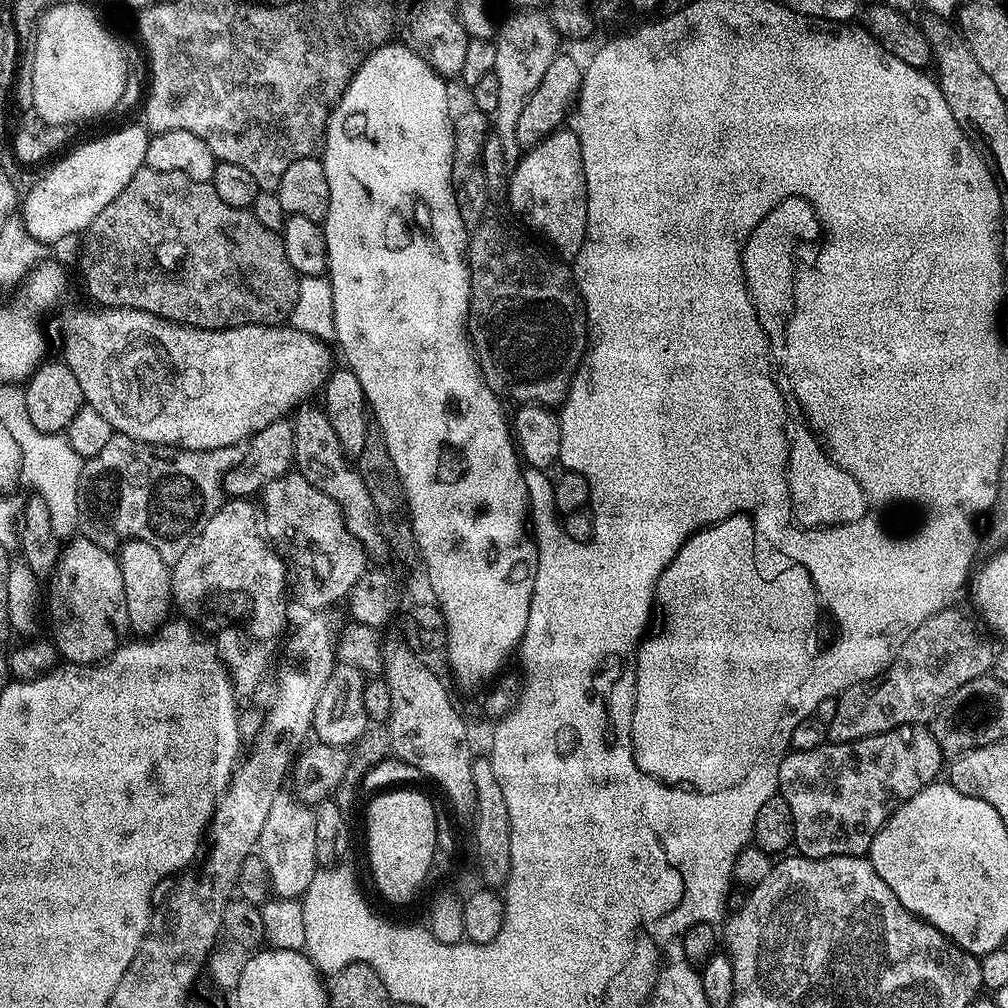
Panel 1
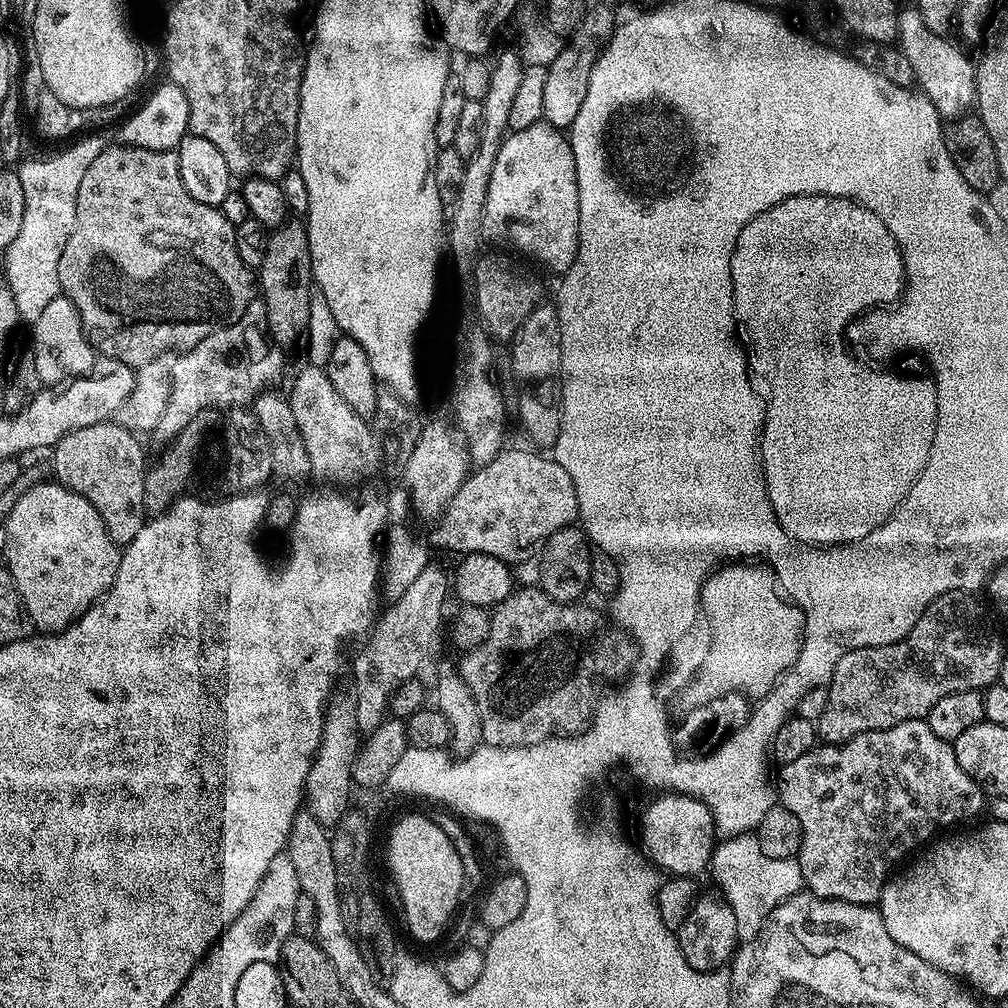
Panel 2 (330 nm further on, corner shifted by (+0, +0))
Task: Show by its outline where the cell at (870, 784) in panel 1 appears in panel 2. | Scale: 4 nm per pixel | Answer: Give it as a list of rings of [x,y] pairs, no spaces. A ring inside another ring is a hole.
[[[927,719],[907,720],[886,730],[858,734],[844,744],[821,743],[779,771],[780,781],[774,784],[778,802],[802,826],[798,861],[803,887],[827,900],[875,905],[899,860],[907,861],[919,844],[927,845],[939,828],[964,824],[986,808],[984,791],[958,766],[951,743],[938,738]]]

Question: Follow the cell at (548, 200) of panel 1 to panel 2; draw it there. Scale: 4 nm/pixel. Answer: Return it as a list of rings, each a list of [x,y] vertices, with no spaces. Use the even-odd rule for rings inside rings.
[[[543,122],[534,126],[526,126],[526,130],[509,131],[500,144],[498,158],[494,158],[494,174],[490,174],[490,190],[486,190],[486,198],[482,205],[484,207],[484,230],[489,237],[493,236],[498,243],[509,244],[514,251],[521,252],[522,255],[529,256],[530,259],[537,260],[540,264],[545,264],[550,271],[556,272],[555,274],[567,272],[578,254],[578,182],[569,137],[563,131]]]

